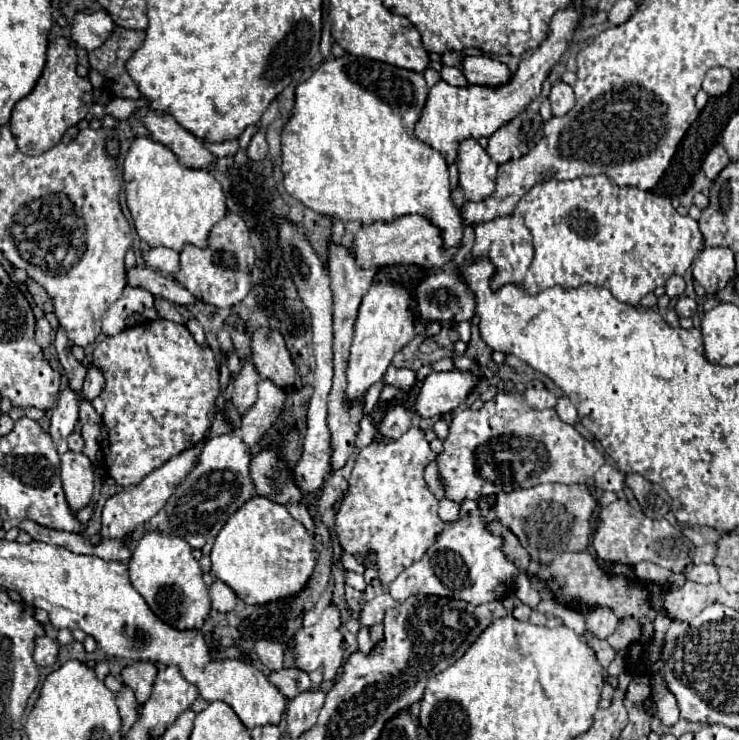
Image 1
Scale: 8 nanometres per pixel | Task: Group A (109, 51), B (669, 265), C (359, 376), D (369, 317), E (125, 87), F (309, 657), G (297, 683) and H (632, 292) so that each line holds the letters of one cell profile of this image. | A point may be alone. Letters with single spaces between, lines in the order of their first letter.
A E
B H
C D
F
G

